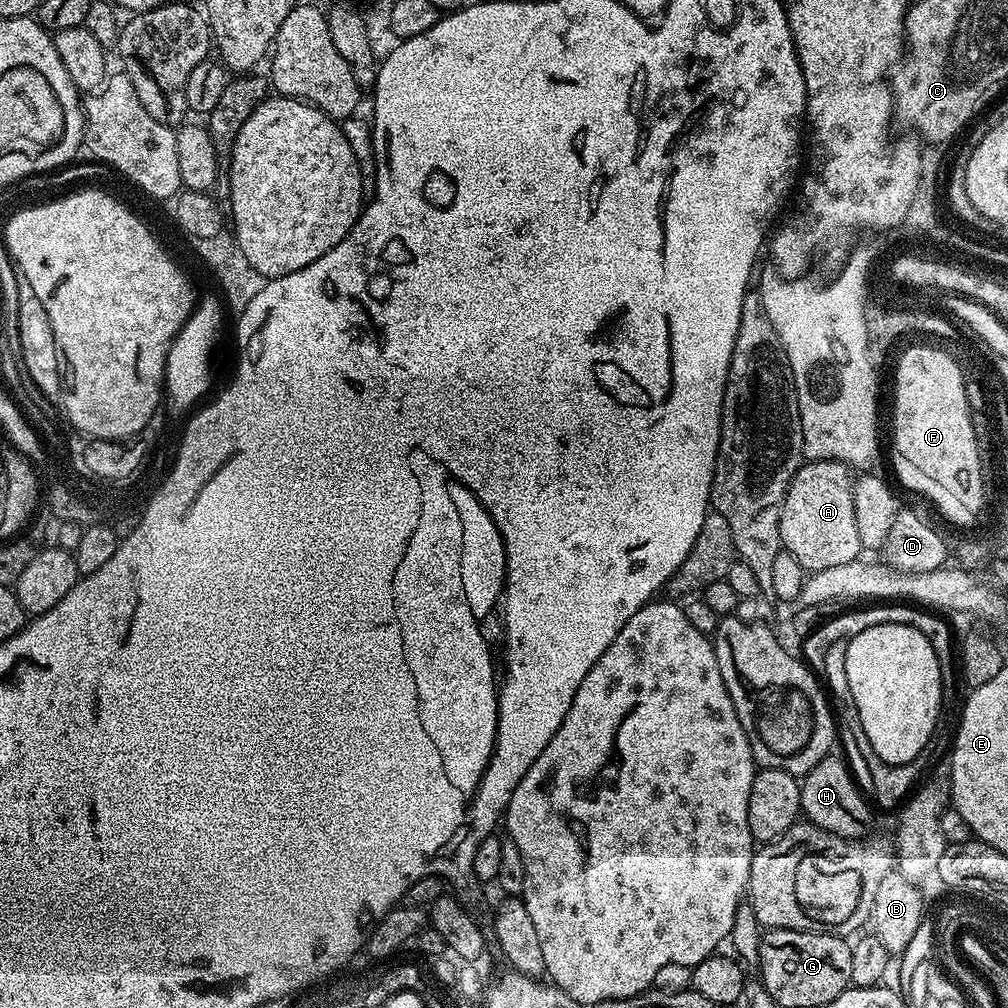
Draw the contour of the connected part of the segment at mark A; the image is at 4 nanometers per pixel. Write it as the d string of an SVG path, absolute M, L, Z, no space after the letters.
M808 460L794 474L780 511L780 542L783 551L798 558L805 573L845 565L861 555L853 483L853 469L837 460Z

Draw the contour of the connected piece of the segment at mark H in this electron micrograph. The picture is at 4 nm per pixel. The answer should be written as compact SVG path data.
M836 754L824 756L822 761L801 779L800 806L805 819L820 829L838 834L844 839L857 839L865 835L863 832L870 818L868 806L858 792L849 768Z

